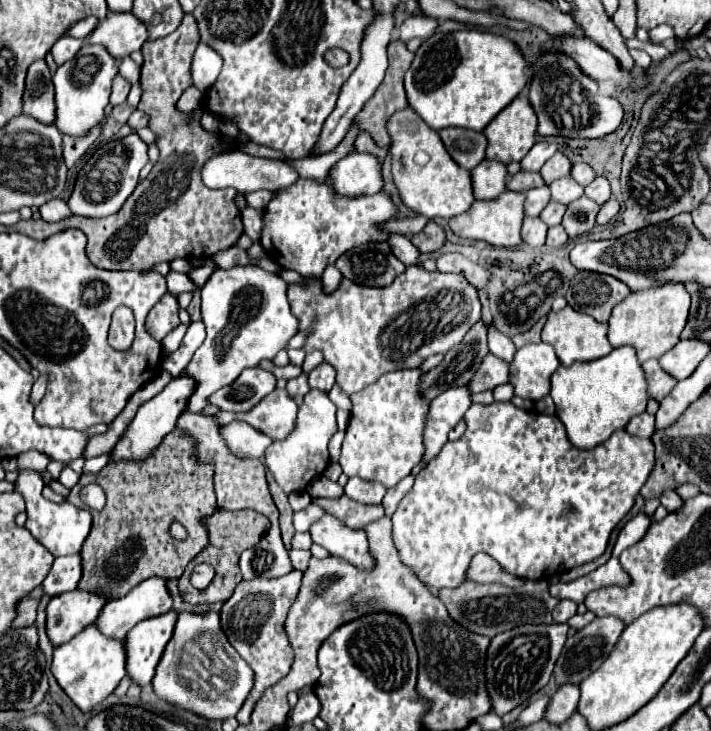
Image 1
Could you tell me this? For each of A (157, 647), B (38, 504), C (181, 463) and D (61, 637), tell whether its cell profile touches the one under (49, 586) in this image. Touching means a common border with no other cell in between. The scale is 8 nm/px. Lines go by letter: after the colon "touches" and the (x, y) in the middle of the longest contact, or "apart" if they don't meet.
A: apart
B: touches (67, 555)
C: touches (81, 570)
D: touches (64, 592)

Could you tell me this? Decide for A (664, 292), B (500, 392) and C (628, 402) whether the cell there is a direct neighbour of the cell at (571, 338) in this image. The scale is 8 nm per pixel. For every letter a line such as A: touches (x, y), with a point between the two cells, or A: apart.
A: touches (608, 338)
B: apart
C: touches (586, 361)

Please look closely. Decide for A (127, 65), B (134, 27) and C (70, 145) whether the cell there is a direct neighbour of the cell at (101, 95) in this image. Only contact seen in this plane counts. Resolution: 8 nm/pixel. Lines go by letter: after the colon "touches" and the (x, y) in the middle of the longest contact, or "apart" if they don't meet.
A: touches (118, 67)
B: touches (106, 48)
C: touches (84, 132)

